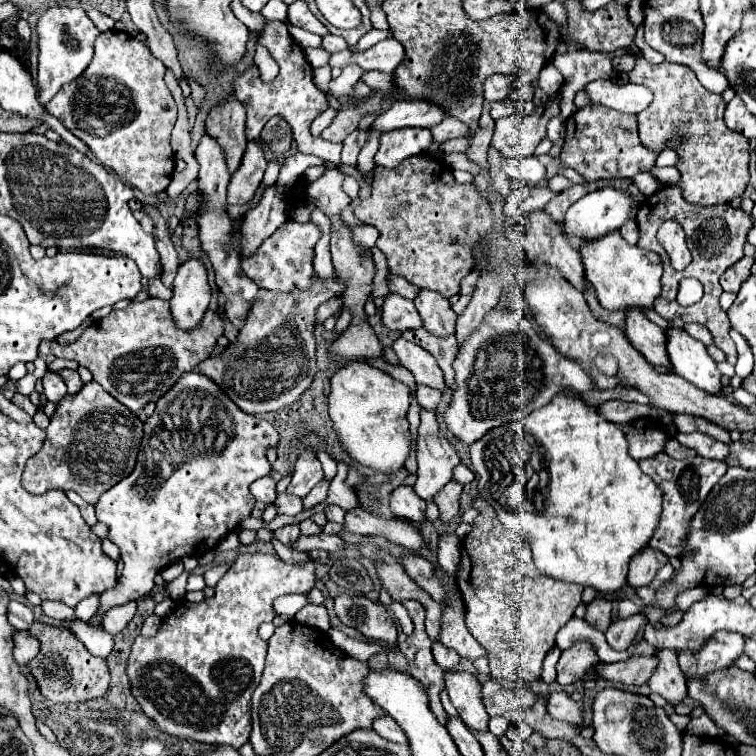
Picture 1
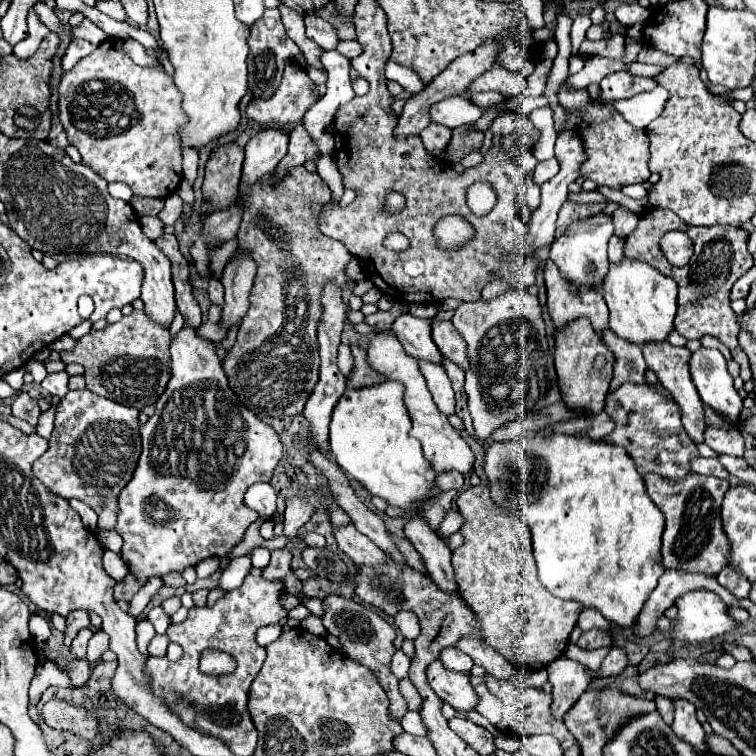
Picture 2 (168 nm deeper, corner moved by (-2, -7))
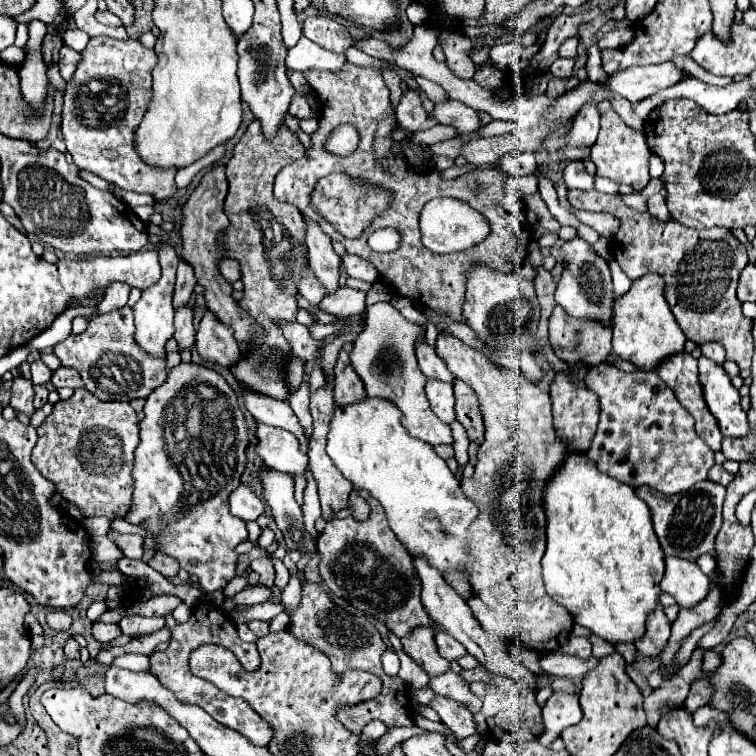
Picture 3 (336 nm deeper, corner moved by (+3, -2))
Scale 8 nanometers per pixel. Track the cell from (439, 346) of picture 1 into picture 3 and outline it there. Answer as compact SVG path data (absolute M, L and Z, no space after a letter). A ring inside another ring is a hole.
M455 379L455 411L457 411L457 421L467 429L467 437L475 443L483 443L483 419L477 409L477 395L473 393L471 387L467 387L461 379Z

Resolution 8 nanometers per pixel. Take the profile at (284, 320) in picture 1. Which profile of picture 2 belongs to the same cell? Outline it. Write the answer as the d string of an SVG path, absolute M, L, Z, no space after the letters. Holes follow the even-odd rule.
M298 166L292 172L288 172L278 184L272 184L268 174L260 184L244 192L244 216L238 230L238 250L248 248L248 252L258 264L258 272L250 292L250 308L242 318L236 344L228 350L226 358L222 360L222 368L228 376L228 384L234 390L234 394L258 418L278 418L302 412L306 400L310 398L310 392L318 382L320 356L316 332L322 320L322 288L326 286L326 282L338 284L338 288L342 290L350 284L346 266L354 256L346 252L346 246L340 240L328 238L320 232L318 212L312 210L314 206L324 206L330 200L330 194L332 192L328 184L318 174L308 172L304 166Z

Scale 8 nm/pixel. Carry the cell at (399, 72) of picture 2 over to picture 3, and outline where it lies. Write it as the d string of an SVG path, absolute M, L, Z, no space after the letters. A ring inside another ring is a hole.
M415 77L415 83L421 87L421 91L427 95L427 99L431 99L435 105L443 103L447 99L445 89L441 85L437 85L437 83L429 81L429 79L421 79L421 77Z

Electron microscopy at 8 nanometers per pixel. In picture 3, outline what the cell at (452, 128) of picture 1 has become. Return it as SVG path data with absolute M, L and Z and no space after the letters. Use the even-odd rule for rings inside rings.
M413 89L403 93L403 97L395 109L395 117L403 129L409 129L413 133L425 131L425 129L431 129L437 125L437 119L433 119L431 115L425 113L419 93Z

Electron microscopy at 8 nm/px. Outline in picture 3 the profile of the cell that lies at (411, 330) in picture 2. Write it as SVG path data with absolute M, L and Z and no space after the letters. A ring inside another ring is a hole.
M427 343L417 345L417 359L419 359L419 369L423 371L425 377L429 379L439 379L445 383L453 383L453 373L447 371L445 363L437 357L435 349L431 349Z

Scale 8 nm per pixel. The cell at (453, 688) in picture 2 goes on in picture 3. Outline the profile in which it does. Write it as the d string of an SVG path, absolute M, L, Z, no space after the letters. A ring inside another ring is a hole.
M415 627L409 635L405 635L405 639L401 639L401 643L403 643L403 651L415 663L419 663L427 671L427 675L433 677L449 671L449 661L443 659L437 651L433 627Z

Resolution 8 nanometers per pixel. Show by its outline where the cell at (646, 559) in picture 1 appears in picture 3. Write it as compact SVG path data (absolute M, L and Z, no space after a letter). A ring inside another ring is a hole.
M657 605L657 609L647 619L647 633L639 641L635 641L635 647L639 653L647 657L657 657L667 645L667 639L671 635L671 623L663 613L663 607Z

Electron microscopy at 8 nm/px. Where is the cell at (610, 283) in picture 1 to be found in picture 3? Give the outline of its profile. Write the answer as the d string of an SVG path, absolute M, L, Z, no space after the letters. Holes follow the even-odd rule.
M645 275L633 281L633 287L627 295L615 299L613 307L613 351L615 355L631 361L643 371L655 371L661 361L671 355L685 351L685 335L677 327L673 313L663 297L665 281L659 275Z

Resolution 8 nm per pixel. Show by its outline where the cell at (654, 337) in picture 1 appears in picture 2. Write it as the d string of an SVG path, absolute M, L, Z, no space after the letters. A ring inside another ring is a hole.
M662 342L662 344L642 344L642 354L644 354L644 360L646 360L648 368L652 372L656 372L658 380L662 382L662 386L670 390L674 402L680 406L680 410L682 410L682 424L684 424L688 436L694 442L702 442L702 432L706 430L706 422L704 422L702 400L698 400L698 392L696 392L696 388L694 388L694 384L690 380L690 372L688 372L690 350L672 346L668 342Z

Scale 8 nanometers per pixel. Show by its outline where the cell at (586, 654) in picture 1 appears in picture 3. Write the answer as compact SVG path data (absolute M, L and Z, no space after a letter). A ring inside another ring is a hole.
M555 691L553 697L543 707L545 733L539 737L541 745L549 747L565 727L577 725L581 717L583 717L583 711L579 705L579 695Z

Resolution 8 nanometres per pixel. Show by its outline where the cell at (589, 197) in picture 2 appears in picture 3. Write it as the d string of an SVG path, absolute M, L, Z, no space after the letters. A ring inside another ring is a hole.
M631 193L631 195L621 195L621 199L623 199L629 207L633 207L633 209L637 209L637 211L647 211L647 197L645 197L645 195Z

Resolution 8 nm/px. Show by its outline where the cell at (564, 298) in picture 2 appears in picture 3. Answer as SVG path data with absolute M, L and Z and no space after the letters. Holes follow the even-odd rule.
M555 307L549 319L549 341L559 359L575 365L599 365L611 353L611 331L595 321L571 319Z

